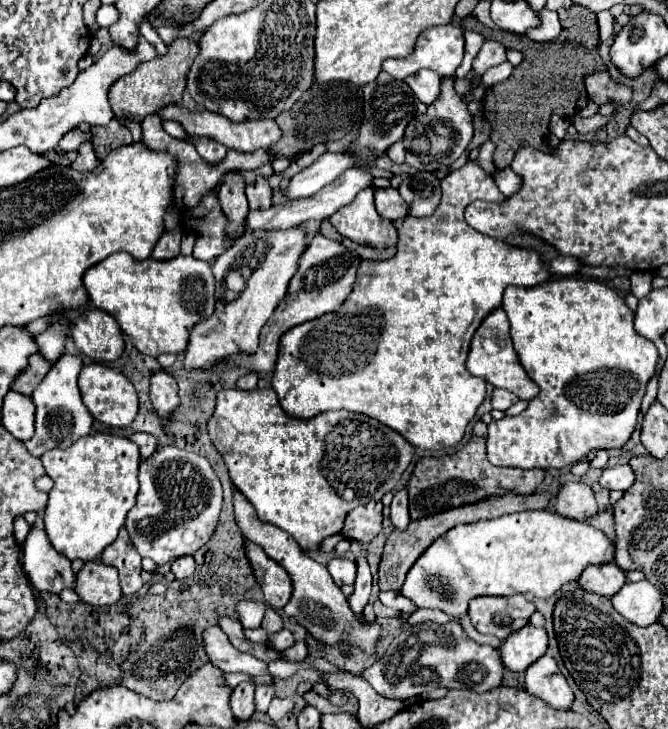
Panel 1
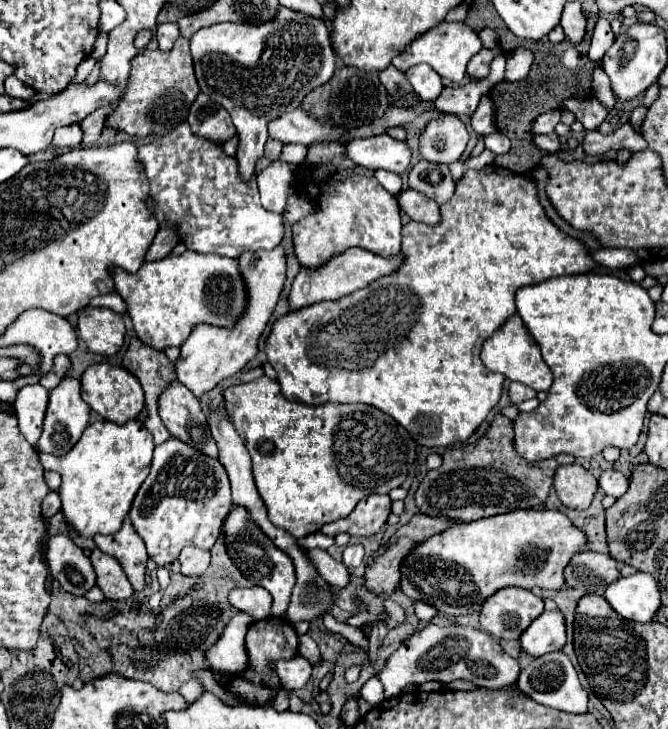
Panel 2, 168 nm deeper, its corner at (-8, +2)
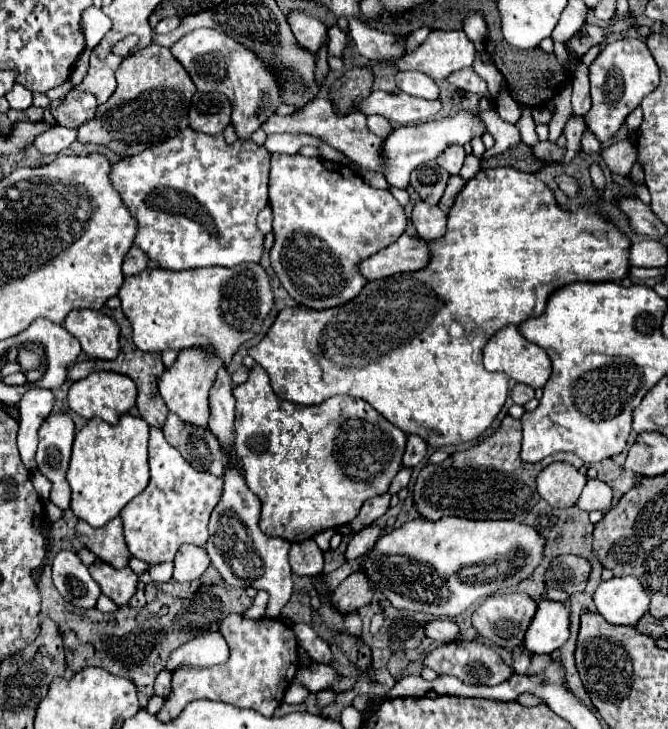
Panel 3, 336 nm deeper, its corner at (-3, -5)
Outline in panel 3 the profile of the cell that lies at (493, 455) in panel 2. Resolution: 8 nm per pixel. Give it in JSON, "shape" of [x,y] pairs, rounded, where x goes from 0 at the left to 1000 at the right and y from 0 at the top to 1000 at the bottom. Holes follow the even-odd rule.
{"shape":[[[757,569],[731,602],[674,624],[659,638],[641,635],[620,665],[620,695],[629,709],[638,715],[656,715],[671,706],[698,712],[778,712],[787,698],[796,698],[808,687],[802,654],[823,638],[823,627],[802,638],[784,635],[778,630],[778,605],[778,578]]]}

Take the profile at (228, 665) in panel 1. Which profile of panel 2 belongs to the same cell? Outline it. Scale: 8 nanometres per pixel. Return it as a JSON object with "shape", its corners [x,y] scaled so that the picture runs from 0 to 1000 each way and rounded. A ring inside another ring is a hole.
{"shape":[[[442,900],[439,905],[418,905],[412,908],[412,916],[418,922],[418,930],[427,947],[457,944],[466,933],[466,919],[469,919],[466,911],[451,900]]]}

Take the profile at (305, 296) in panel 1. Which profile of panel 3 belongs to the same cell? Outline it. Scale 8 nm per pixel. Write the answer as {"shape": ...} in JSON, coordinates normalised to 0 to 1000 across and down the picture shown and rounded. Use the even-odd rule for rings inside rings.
{"shape":[[[602,322],[590,336],[536,361],[536,372],[548,385],[575,383],[590,374],[626,372],[641,361],[641,342],[632,328]]]}

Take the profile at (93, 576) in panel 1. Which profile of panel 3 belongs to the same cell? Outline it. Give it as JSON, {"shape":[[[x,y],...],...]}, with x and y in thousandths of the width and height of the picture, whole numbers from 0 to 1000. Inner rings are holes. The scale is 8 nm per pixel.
{"shape":[[[141,770],[141,775],[135,775],[135,789],[150,802],[153,813],[165,819],[177,833],[192,830],[192,824],[204,813],[207,791],[195,778],[171,781],[156,770]]]}

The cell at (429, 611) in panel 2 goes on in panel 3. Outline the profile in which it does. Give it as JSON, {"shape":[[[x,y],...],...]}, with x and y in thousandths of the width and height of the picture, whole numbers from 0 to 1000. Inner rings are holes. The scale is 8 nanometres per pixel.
{"shape":[[[650,849],[635,857],[638,871],[656,882],[677,882],[686,879],[686,857],[671,849]]]}

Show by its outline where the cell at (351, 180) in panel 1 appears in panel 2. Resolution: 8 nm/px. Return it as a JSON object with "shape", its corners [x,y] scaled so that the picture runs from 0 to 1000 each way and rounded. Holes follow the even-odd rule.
{"shape":[[[274,167],[256,184],[208,203],[208,219],[223,250],[220,283],[241,310],[256,307],[262,313],[265,329],[277,335],[280,343],[358,354],[358,348],[370,343],[409,343],[421,332],[424,299],[391,283],[382,247],[382,241],[409,222],[400,214],[382,225],[379,244],[364,247],[358,244],[355,217],[340,214],[334,198],[286,184],[286,176]]]}

